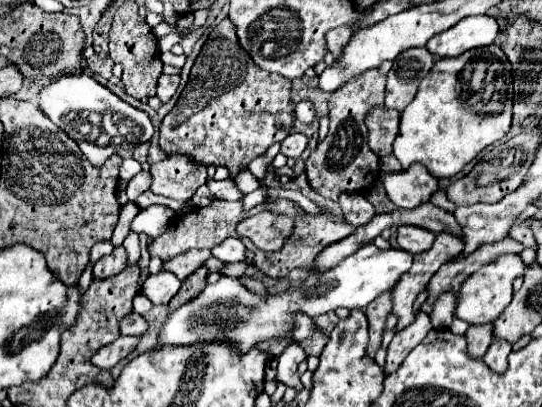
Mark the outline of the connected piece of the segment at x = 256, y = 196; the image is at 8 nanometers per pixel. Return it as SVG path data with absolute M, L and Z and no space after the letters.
M261 184L261 186L257 190L248 195L245 195L243 198L244 212L247 212L253 207L261 204L263 202L263 199L266 198L267 189L268 187L266 185Z

